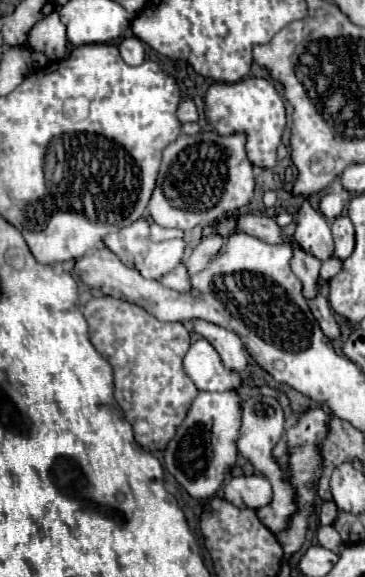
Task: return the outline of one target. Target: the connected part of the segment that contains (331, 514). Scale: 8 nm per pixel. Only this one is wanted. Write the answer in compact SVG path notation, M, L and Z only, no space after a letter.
M333 500L321 504L321 524L333 524L337 520L337 506Z

